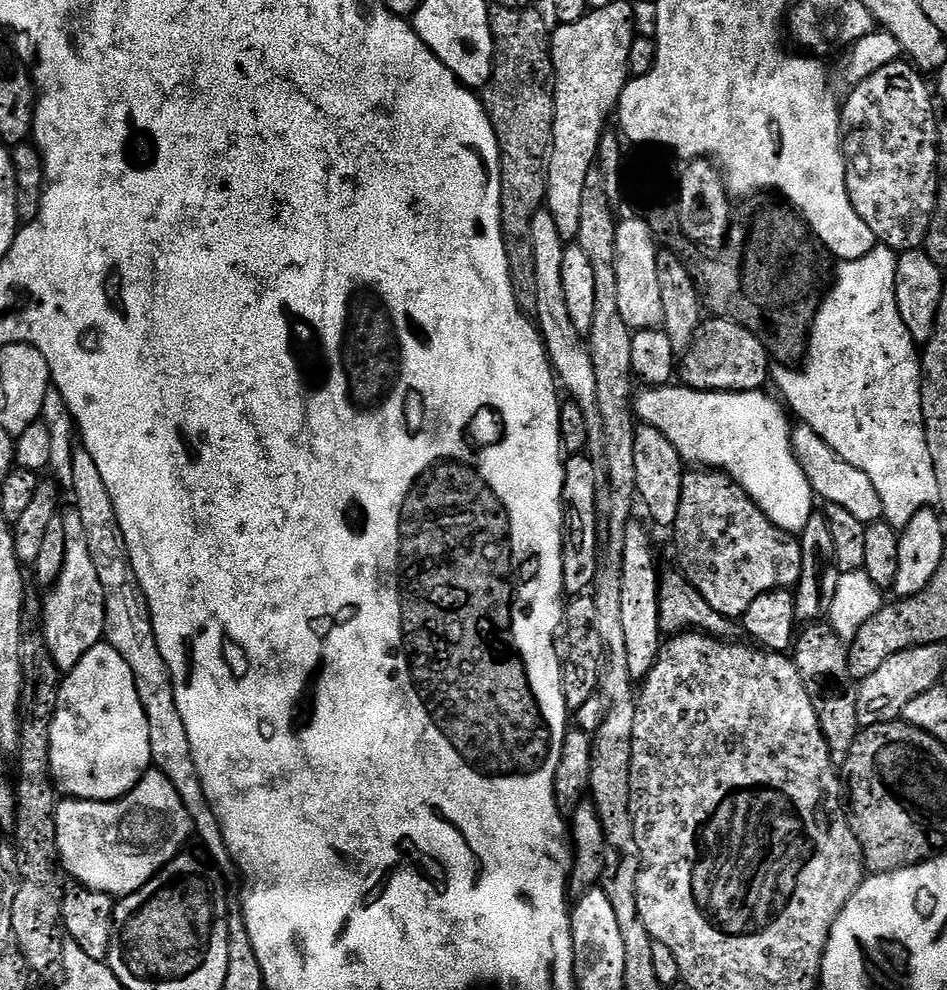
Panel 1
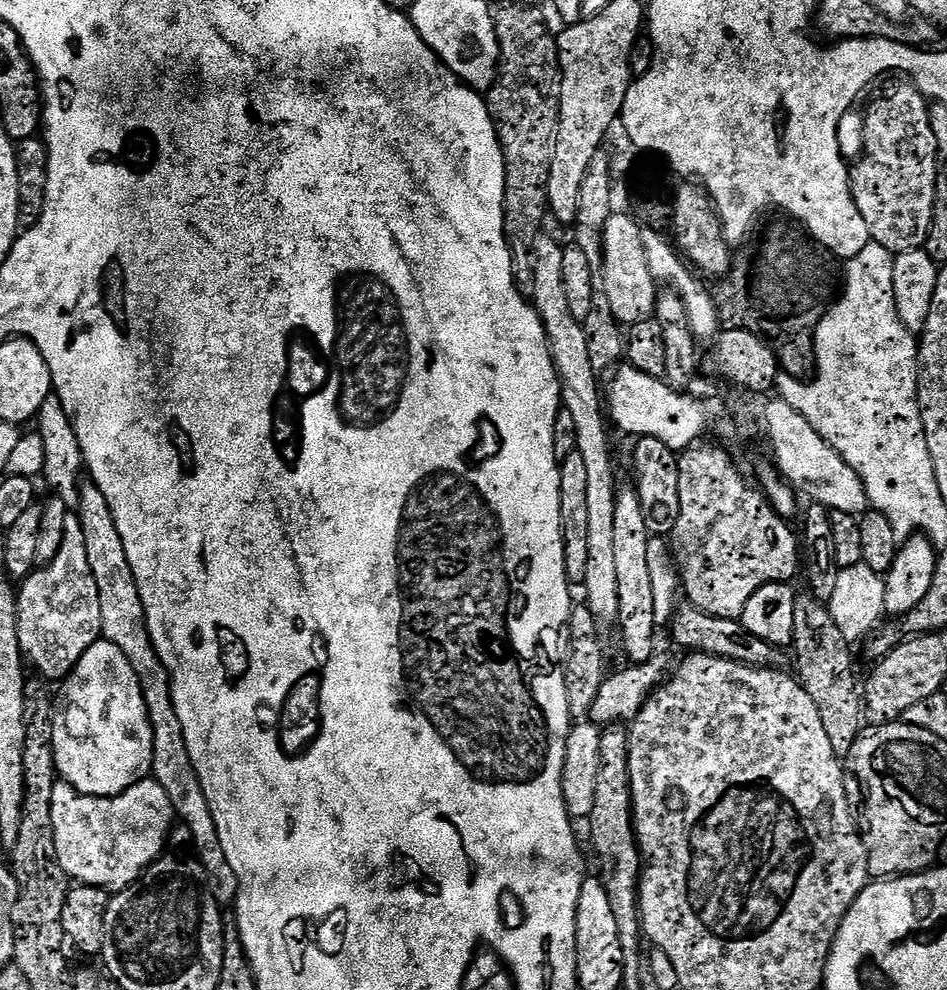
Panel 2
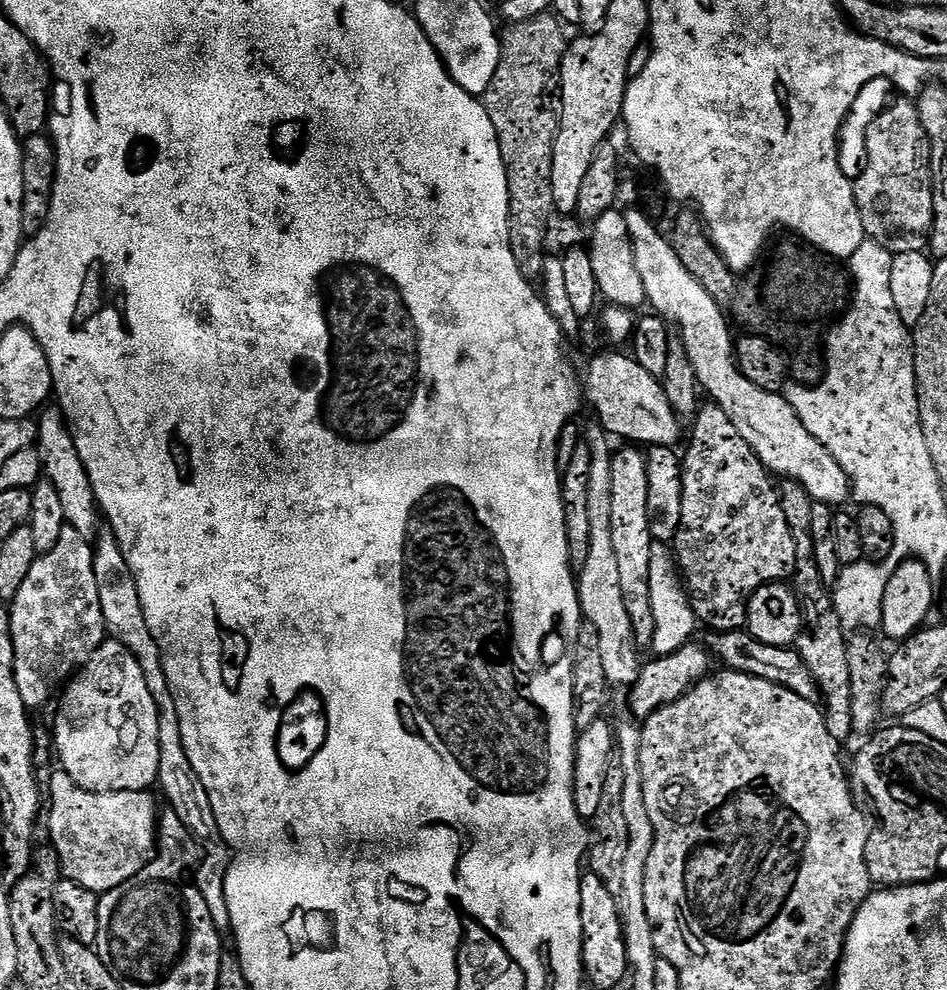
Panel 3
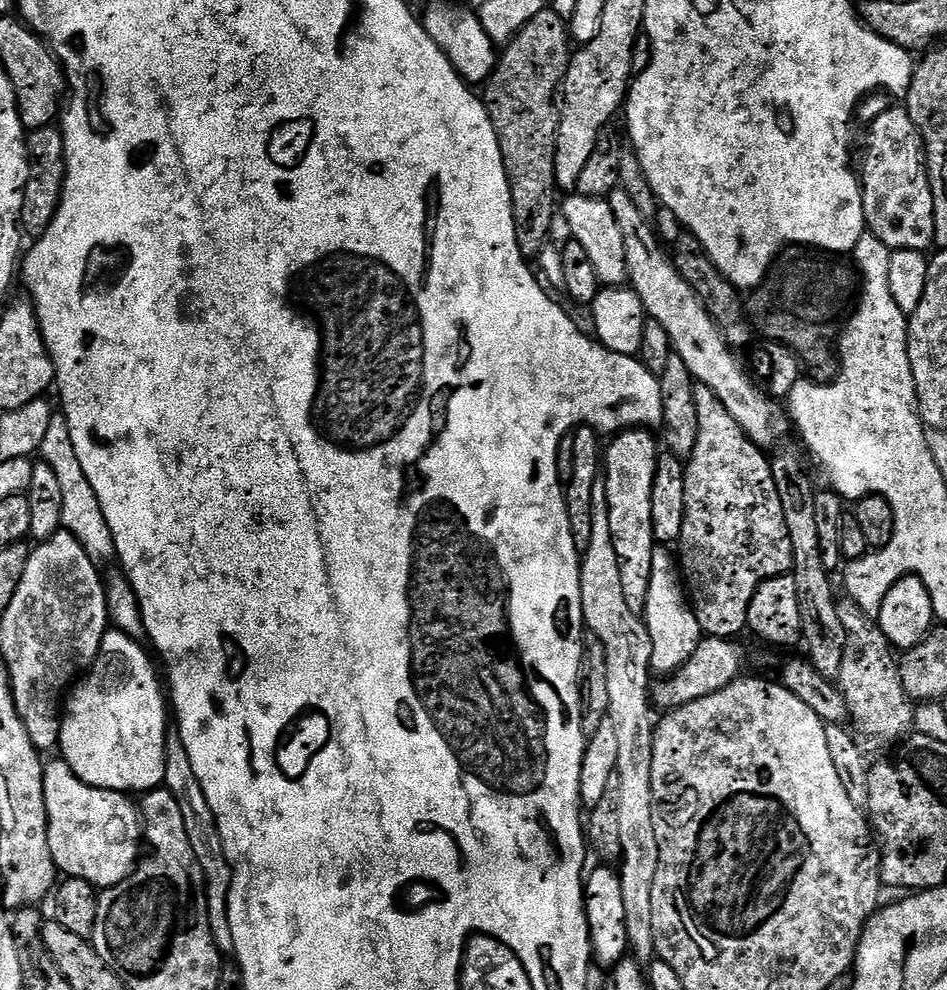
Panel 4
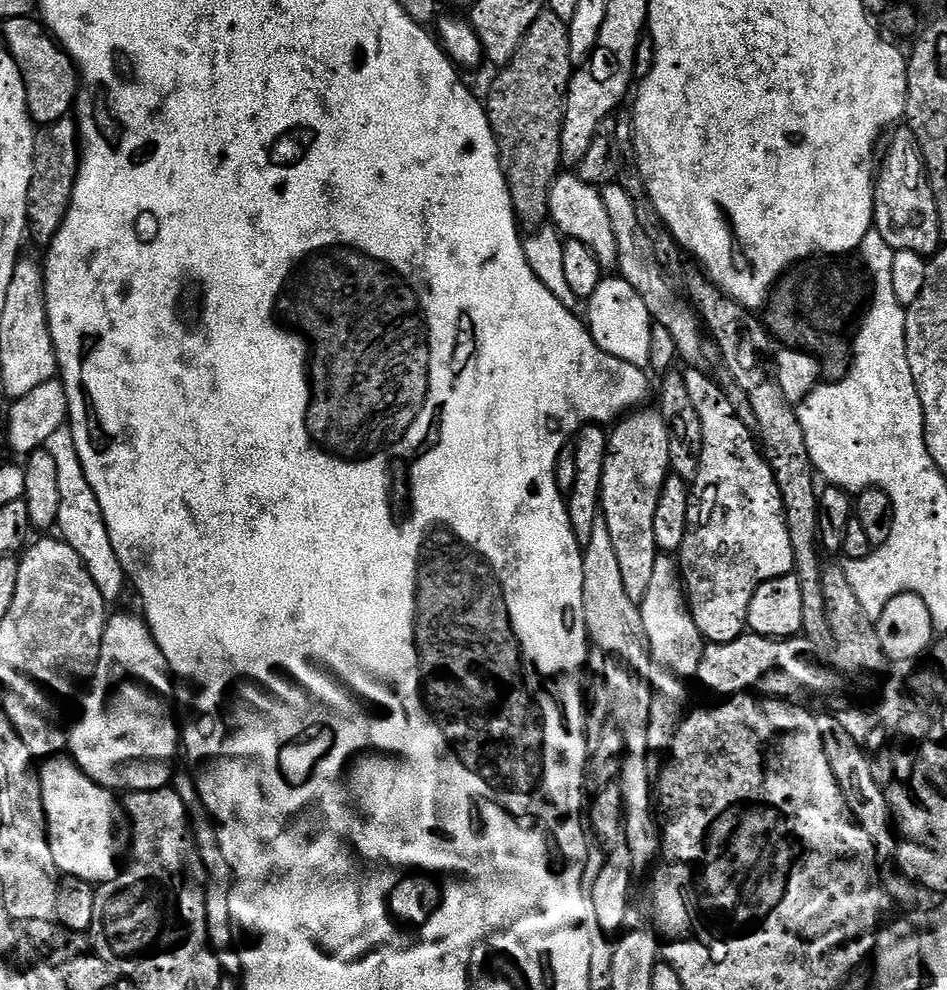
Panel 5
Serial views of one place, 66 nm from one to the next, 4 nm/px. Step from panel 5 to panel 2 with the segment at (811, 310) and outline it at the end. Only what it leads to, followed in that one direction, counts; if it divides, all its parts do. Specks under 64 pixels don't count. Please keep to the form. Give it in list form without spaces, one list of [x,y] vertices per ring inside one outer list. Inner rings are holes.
[[[787,223],[770,225],[756,241],[753,239],[740,250],[745,252],[735,253],[732,268],[726,277],[728,285],[717,283],[720,285],[714,288],[714,299],[720,319],[725,325],[741,328],[766,340],[776,351],[781,369],[795,380],[807,381],[816,371],[816,331],[837,299],[842,284],[842,264],[839,264],[841,261],[837,253],[812,239],[803,227]]]

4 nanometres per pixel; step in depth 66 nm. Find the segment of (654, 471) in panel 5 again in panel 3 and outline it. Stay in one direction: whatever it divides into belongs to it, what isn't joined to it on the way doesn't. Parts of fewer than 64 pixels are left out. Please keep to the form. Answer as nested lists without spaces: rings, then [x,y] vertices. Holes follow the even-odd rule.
[[[624,446],[612,458],[612,497],[610,498],[610,531],[614,537],[614,555],[618,557],[618,575],[622,582],[622,598],[626,598],[626,614],[634,626],[636,643],[651,645],[654,638],[654,610],[650,602],[650,534],[648,499],[648,458],[639,447]]]

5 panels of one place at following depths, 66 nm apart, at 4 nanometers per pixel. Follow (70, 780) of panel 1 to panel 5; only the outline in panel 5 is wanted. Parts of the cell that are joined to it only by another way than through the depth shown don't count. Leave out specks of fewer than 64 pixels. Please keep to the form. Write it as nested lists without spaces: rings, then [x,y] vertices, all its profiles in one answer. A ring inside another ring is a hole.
[[[137,616],[107,617],[96,673],[92,675],[83,693],[85,696],[84,705],[80,708],[80,721],[71,725],[67,746],[67,751],[76,761],[76,765],[94,783],[109,790],[124,788],[125,793],[169,787],[174,780],[172,767],[176,764],[176,751],[179,753],[182,748],[182,728],[178,720],[176,724],[176,716],[168,705],[172,692],[174,696],[173,677],[168,671],[168,663],[158,642],[152,637],[152,631]]]

